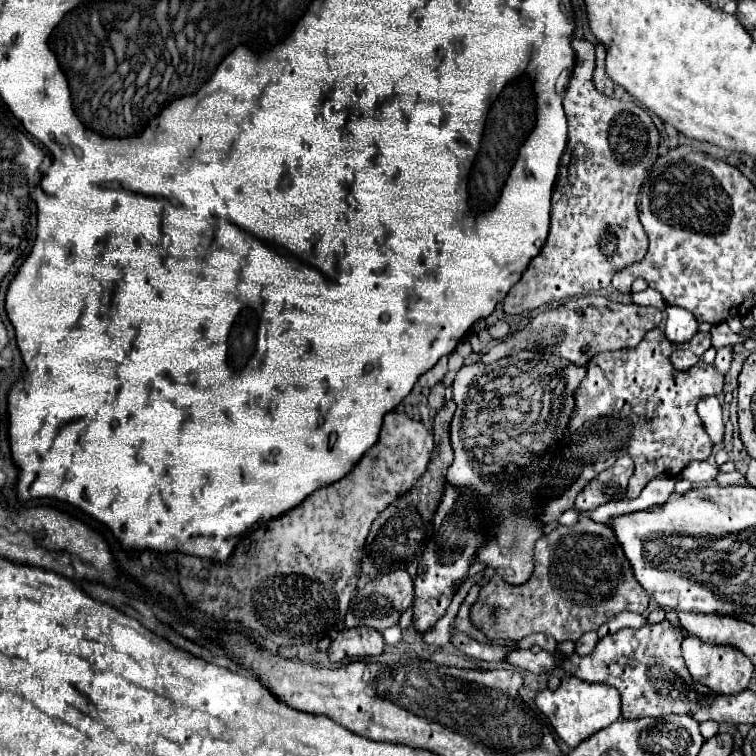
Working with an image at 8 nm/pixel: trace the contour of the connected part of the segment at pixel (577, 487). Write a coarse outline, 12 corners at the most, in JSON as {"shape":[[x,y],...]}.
{"shape":[[659,327],[589,359],[567,447],[553,455],[543,523],[621,453],[629,499],[705,461],[697,401],[725,379],[673,369]]}

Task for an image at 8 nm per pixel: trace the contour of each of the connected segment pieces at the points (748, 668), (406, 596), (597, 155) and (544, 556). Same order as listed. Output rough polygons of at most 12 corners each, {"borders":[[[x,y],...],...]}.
{"borders":[[[685,637],[691,677],[715,693],[745,691],[755,665],[735,647]],[[391,571],[357,589],[345,627],[385,631],[413,603],[413,579]],[[573,39],[567,147],[515,315],[611,285],[647,253],[659,131],[593,87]],[[581,513],[497,575],[471,619],[489,639],[577,641],[649,595],[609,523]]]}

